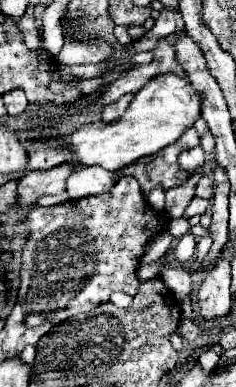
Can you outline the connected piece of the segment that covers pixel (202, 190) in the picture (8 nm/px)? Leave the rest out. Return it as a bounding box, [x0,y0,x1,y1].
[197,176,215,198]

